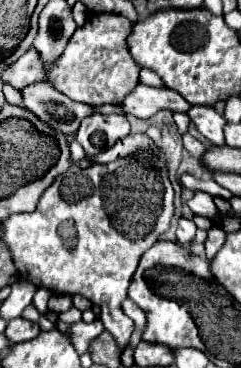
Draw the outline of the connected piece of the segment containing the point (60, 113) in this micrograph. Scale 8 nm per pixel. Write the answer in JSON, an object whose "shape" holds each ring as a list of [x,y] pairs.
{"shape":[[[35,82],[25,86],[21,90],[21,98],[21,108],[35,114],[41,122],[49,124],[57,134],[63,136],[73,136],[79,122],[87,114],[93,114],[91,106],[69,100],[65,94],[53,88],[51,82]]]}

